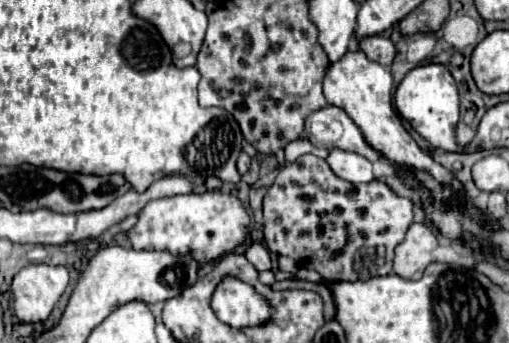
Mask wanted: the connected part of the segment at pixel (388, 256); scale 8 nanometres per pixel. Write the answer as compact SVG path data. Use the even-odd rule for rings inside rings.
M305 154L293 164L279 170L273 186L263 198L263 232L267 248L275 254L293 258L299 266L319 272L327 282L369 280L373 276L391 274L393 250L403 242L409 224L413 222L413 204L397 196L387 184L373 180L369 184L351 184L335 176L323 158Z

